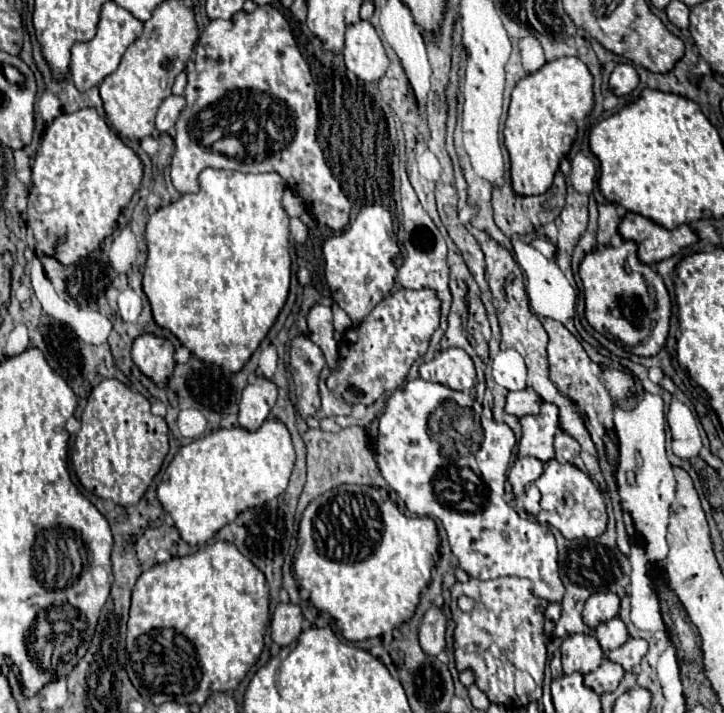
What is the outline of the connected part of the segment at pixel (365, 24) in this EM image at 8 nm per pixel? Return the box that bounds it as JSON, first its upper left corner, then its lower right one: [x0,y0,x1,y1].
[343,20,389,82]

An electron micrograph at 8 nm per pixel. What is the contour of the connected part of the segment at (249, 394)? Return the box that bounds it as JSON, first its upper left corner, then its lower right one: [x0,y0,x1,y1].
[239,378,277,430]

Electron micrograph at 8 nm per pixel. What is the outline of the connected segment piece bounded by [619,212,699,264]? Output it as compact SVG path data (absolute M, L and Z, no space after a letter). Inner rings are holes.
M627 212L621 226L619 234L623 240L633 240L639 246L639 260L645 264L655 264L661 262L673 254L677 254L681 248L695 244L699 238L689 226L679 226L673 230L663 228L661 224L635 214Z

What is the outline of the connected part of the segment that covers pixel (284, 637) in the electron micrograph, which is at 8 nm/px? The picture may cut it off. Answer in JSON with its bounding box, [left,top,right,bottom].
[271,604,303,648]

